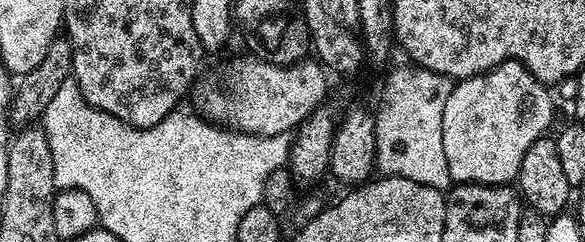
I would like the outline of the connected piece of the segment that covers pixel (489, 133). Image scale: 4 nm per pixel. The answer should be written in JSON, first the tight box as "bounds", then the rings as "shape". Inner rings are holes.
{"bounds":[443,61,553,184],"shape":[[[515,61],[500,62],[486,74],[460,79],[443,104],[443,152],[447,152],[450,179],[457,184],[512,183],[527,148],[550,133],[553,98],[549,90],[524,64]]]}

